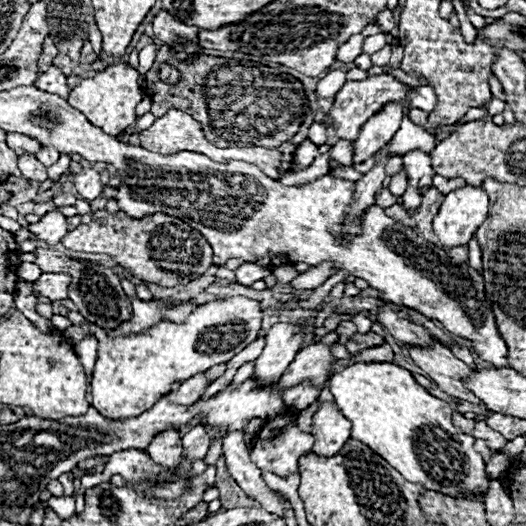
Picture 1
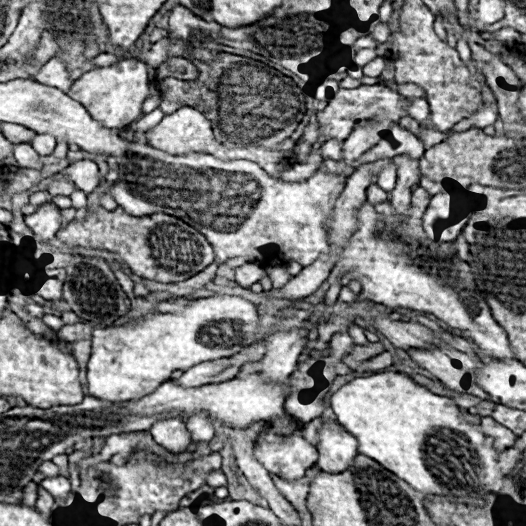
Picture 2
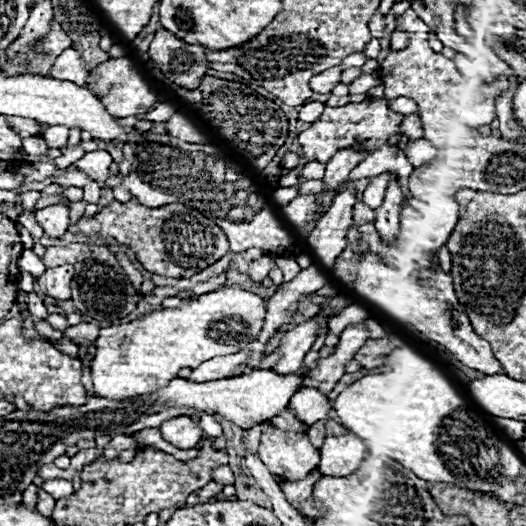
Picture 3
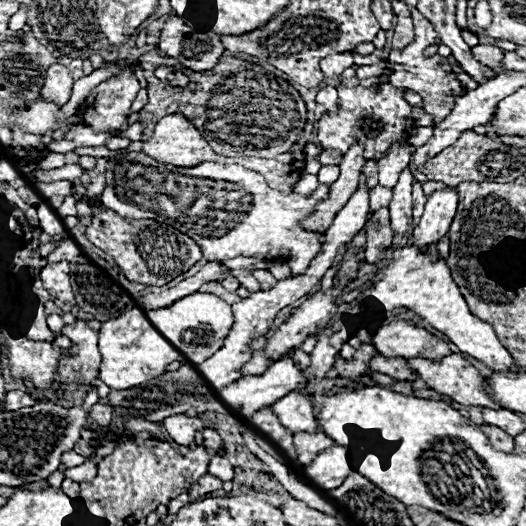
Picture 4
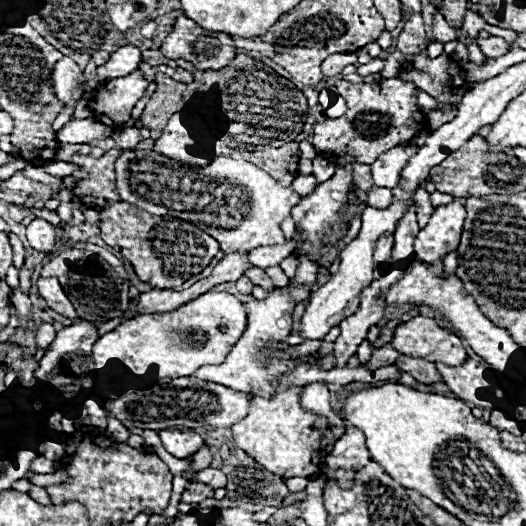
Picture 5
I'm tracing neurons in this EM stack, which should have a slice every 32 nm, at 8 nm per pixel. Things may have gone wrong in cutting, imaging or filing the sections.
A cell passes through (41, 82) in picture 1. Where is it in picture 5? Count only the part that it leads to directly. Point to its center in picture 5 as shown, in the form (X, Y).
(67, 78)

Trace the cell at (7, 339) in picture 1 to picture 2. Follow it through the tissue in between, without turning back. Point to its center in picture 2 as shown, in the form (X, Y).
(25, 365)

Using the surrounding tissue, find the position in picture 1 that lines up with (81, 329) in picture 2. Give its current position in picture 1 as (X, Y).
(86, 331)

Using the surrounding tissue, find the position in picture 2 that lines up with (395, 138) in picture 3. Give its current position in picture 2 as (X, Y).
(406, 123)

